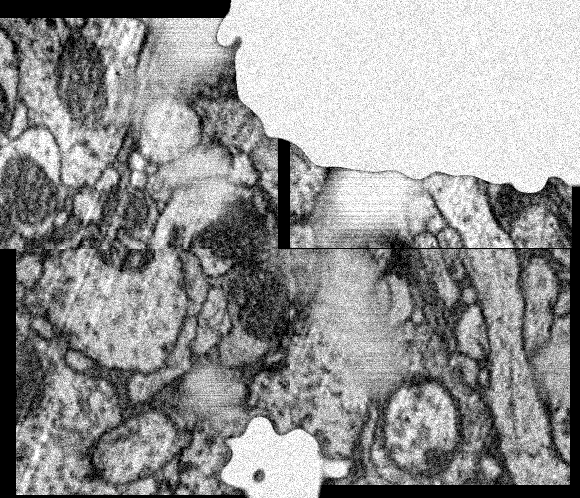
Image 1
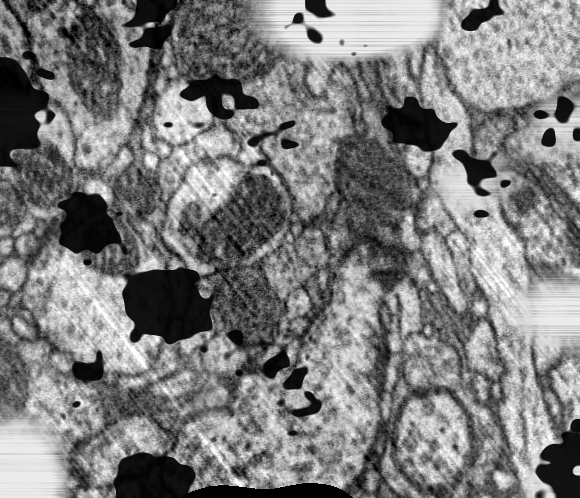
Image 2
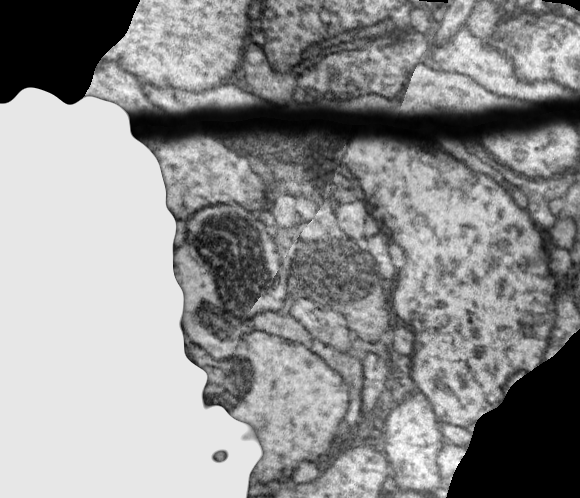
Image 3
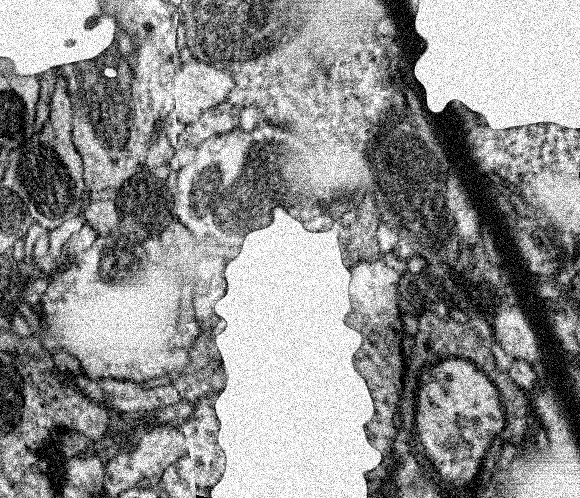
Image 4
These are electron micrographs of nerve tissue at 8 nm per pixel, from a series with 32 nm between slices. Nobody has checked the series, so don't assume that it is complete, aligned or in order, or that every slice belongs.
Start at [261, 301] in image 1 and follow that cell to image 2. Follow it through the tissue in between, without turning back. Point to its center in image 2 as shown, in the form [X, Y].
[247, 308]

